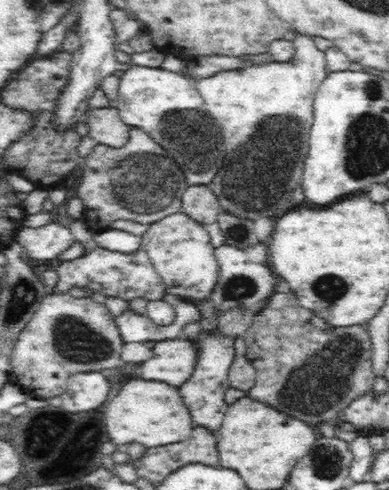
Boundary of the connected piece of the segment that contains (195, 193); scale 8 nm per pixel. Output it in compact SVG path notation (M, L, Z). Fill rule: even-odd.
M205 185L185 186L179 211L201 225L215 223L221 214L219 200Z

